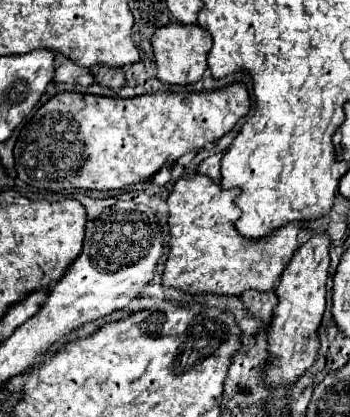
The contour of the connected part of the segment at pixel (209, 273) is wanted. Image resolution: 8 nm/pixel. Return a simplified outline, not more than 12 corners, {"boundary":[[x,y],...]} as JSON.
{"boundary":[[180,177],[164,285],[276,287],[304,223],[262,239],[234,223],[240,189]]}

